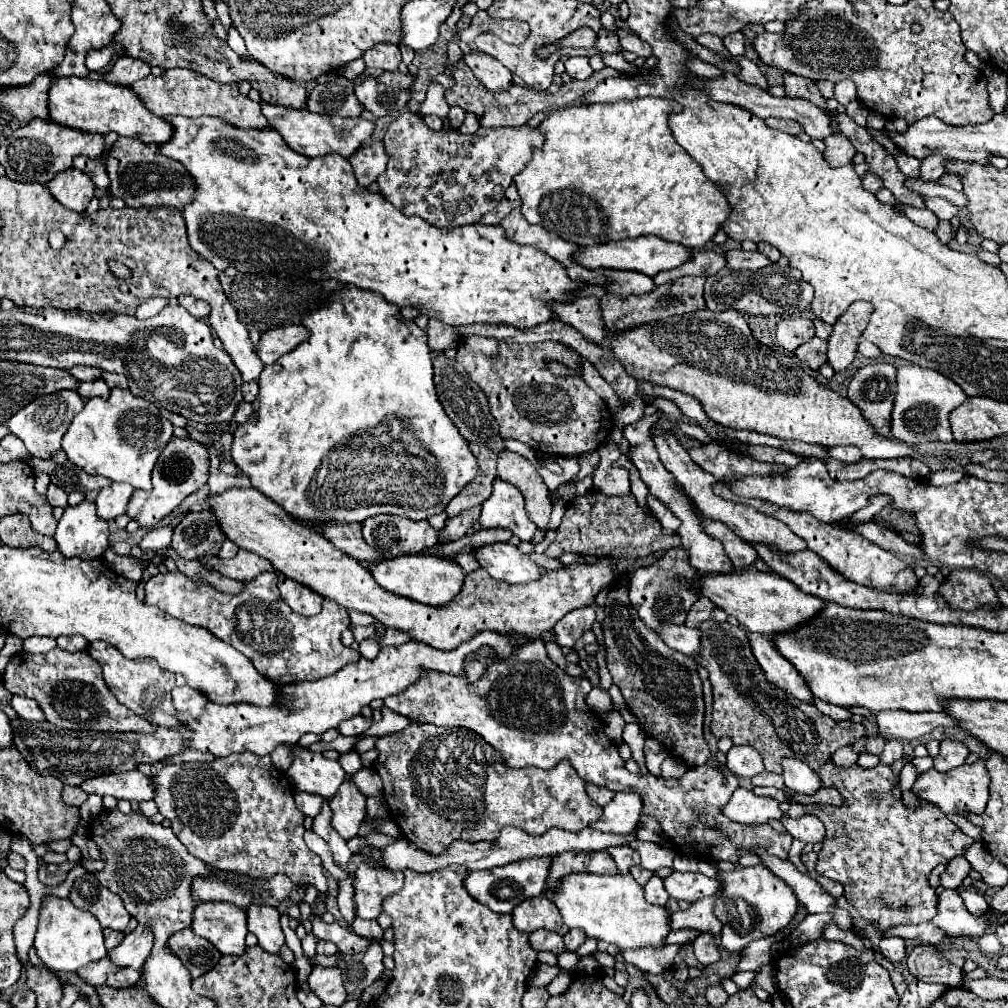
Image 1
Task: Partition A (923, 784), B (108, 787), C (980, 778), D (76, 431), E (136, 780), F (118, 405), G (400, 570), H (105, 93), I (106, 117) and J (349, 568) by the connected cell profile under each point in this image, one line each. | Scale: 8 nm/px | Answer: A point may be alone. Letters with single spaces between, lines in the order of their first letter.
A C
B E
D F
G
H I
J

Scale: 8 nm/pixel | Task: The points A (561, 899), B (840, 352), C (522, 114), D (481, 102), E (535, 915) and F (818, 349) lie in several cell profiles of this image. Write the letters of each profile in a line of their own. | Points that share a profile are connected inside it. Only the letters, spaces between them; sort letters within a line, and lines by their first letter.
A
B
C D
E
F

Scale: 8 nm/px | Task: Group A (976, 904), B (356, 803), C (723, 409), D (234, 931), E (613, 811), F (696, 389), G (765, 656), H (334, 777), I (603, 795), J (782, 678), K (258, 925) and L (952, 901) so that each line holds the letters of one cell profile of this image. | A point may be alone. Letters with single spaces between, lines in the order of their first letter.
A
B
C F
D
E
G J
H
I
K
L

